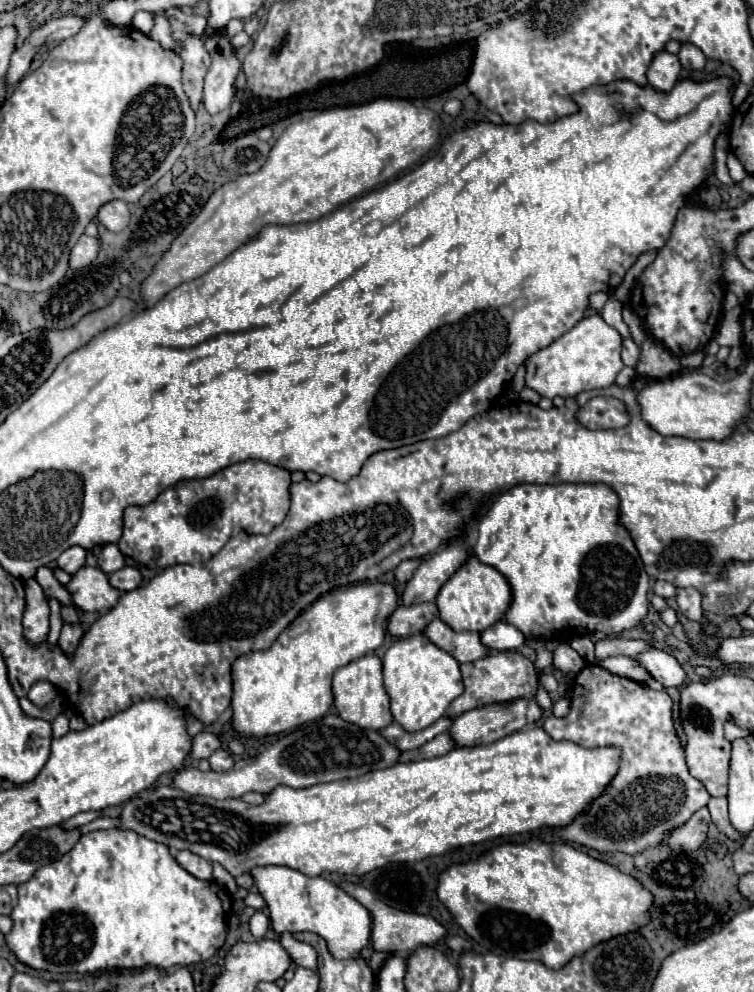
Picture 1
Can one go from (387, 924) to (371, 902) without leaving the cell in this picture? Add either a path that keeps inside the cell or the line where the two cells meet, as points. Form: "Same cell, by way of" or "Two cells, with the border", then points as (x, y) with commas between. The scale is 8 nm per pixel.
Same cell, by way of (378, 913)

